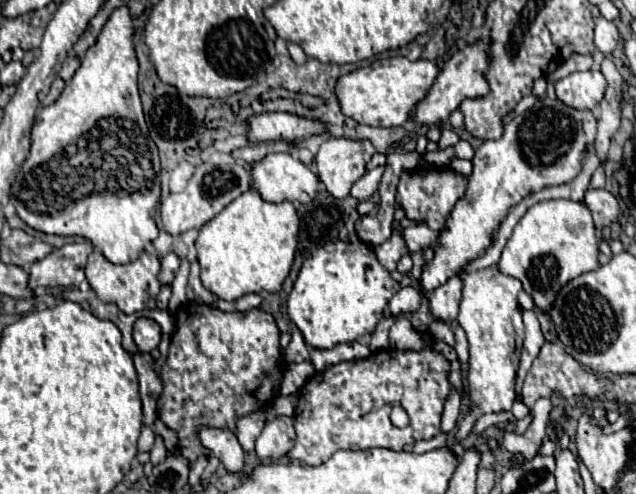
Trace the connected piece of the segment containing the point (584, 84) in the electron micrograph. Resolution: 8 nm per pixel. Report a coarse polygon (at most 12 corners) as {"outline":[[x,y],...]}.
{"outline":[[597,70],[555,82],[557,98],[575,110],[593,110],[607,80]]}

